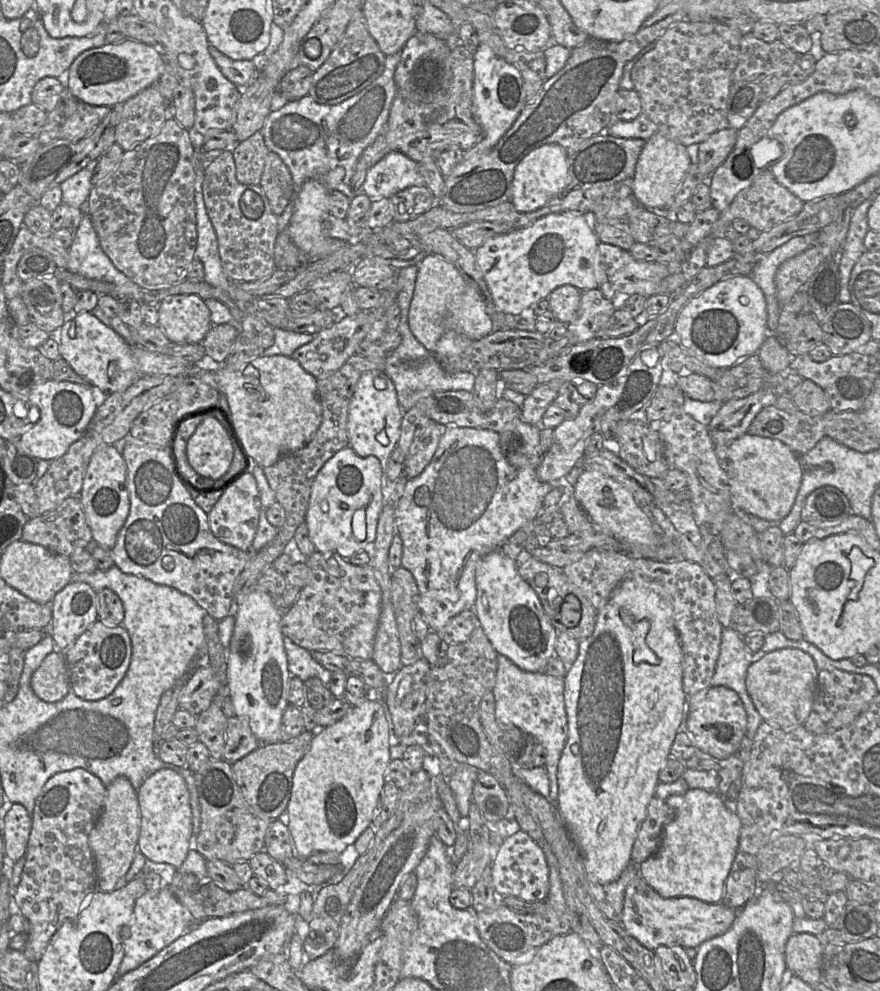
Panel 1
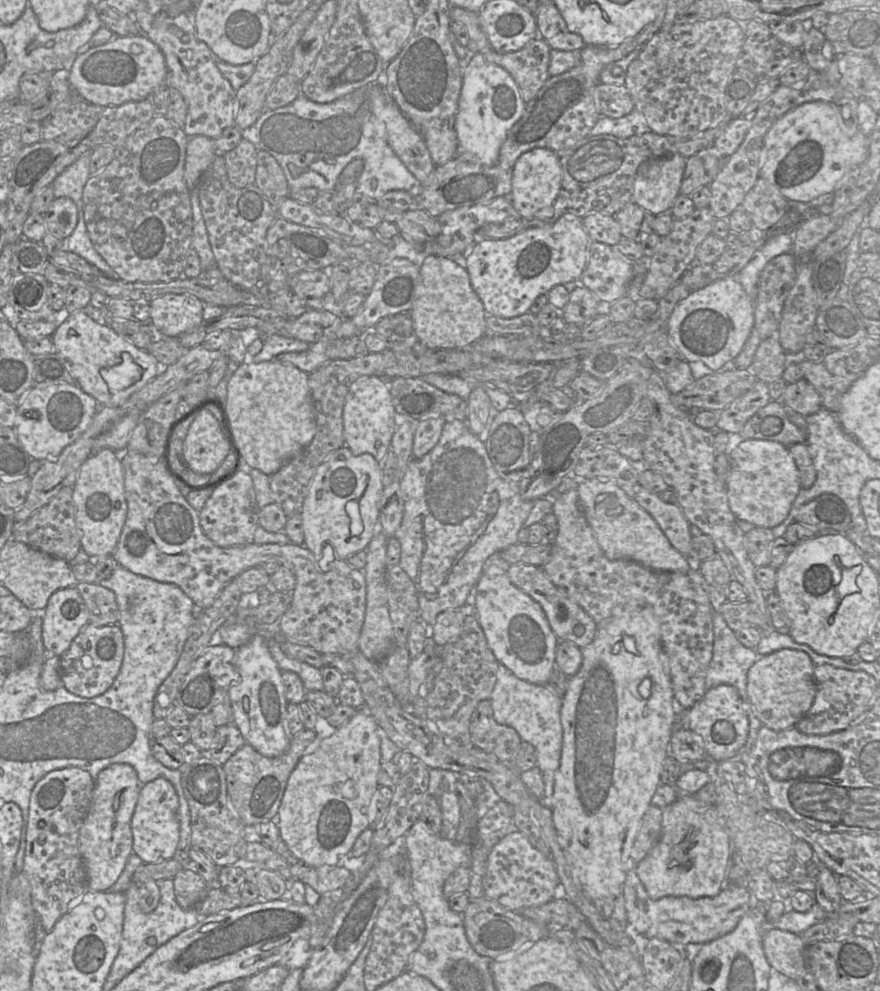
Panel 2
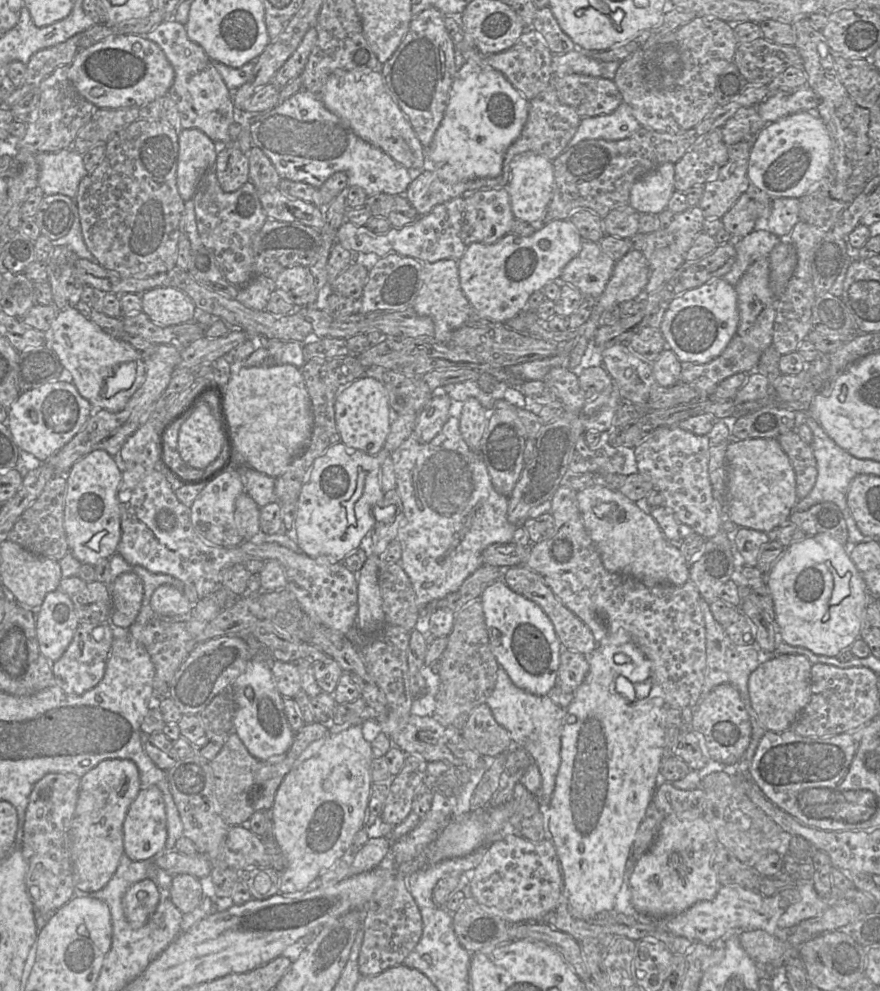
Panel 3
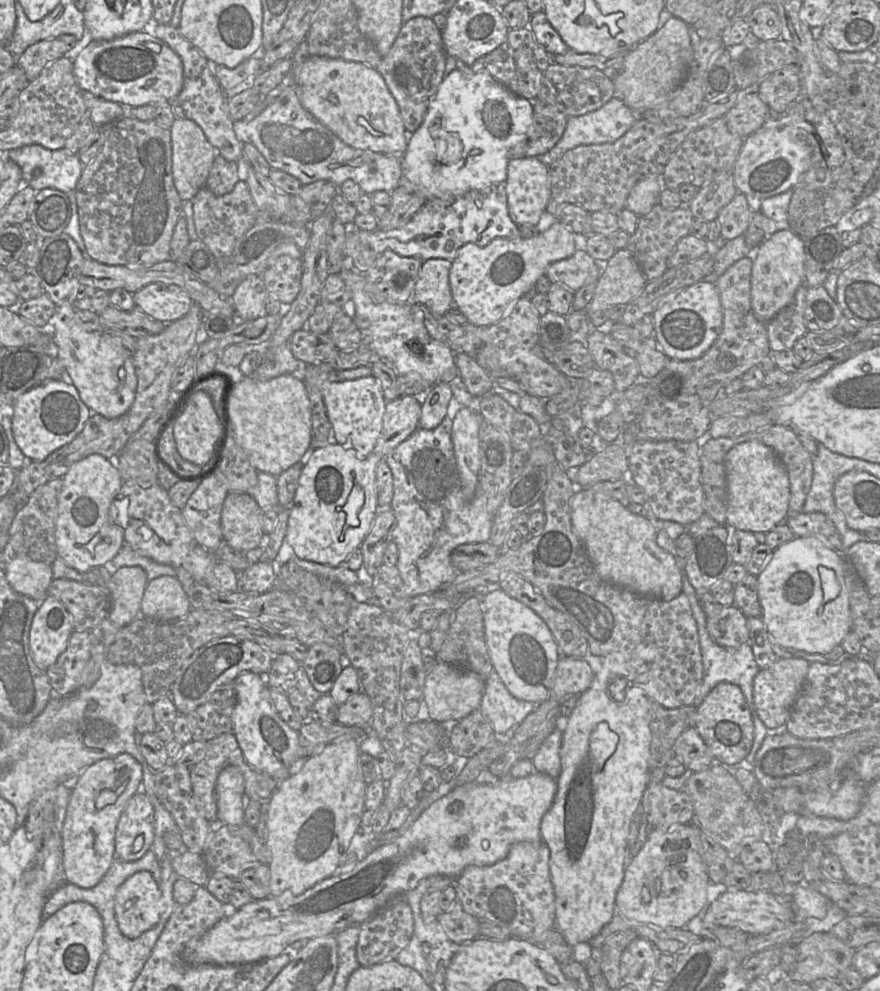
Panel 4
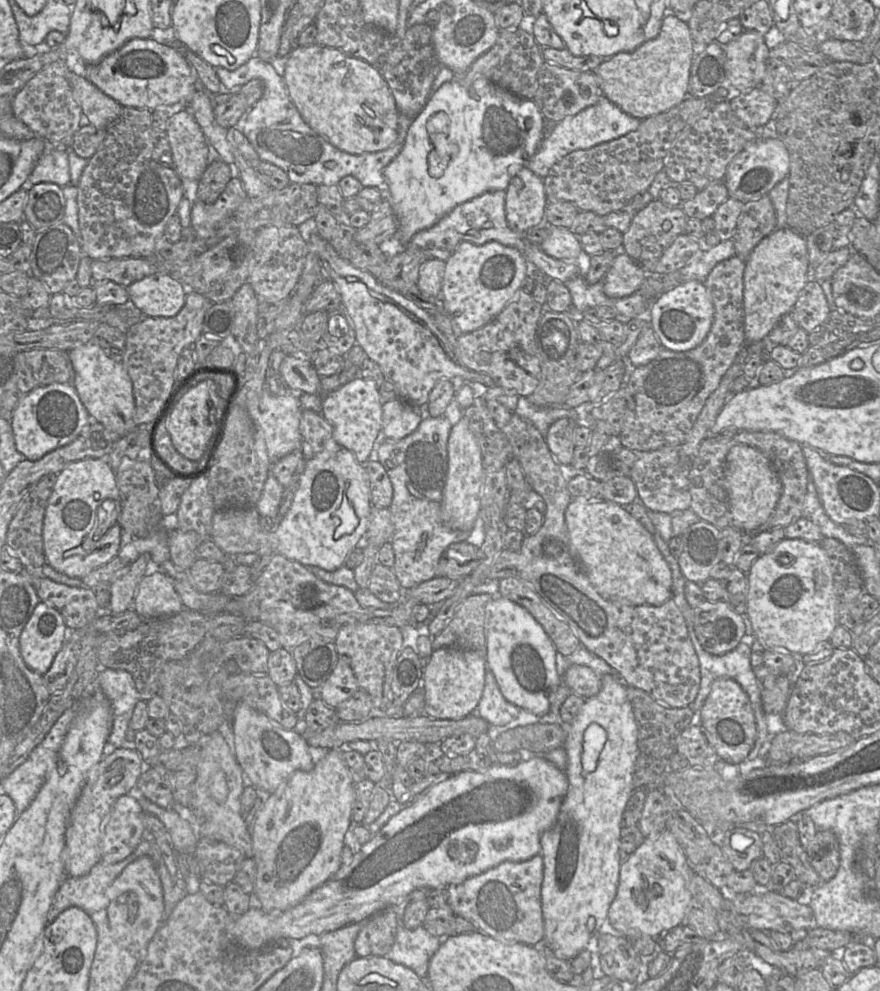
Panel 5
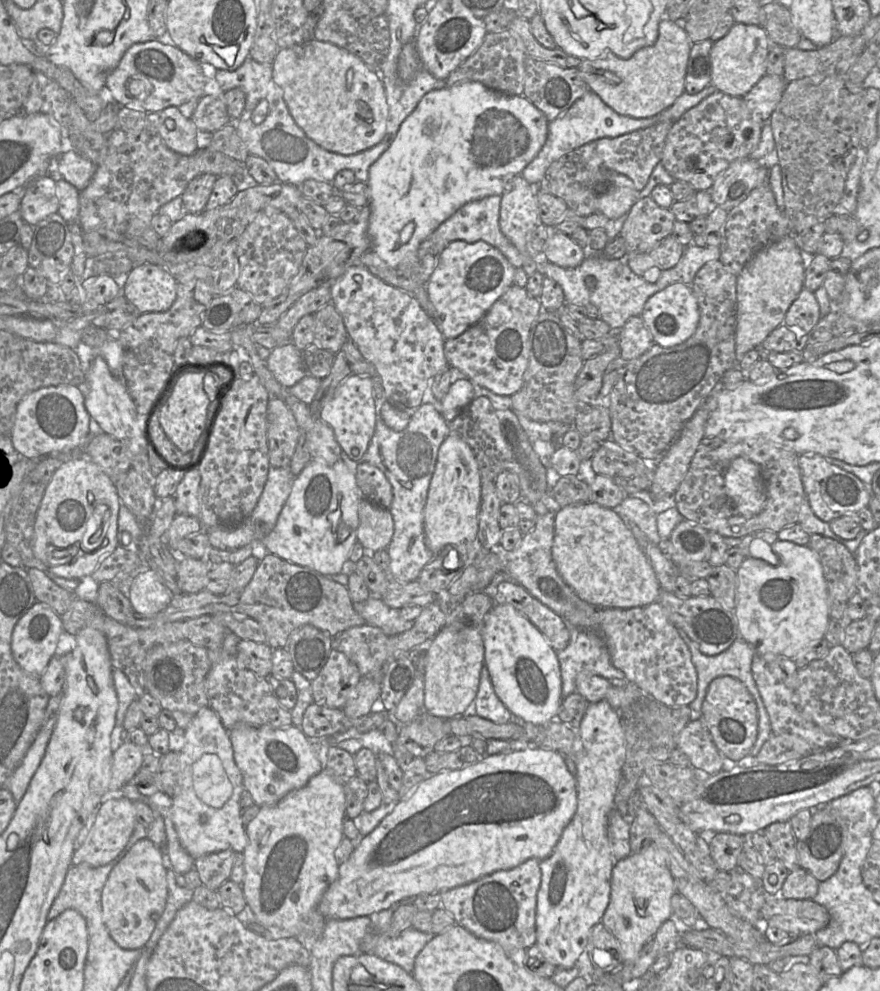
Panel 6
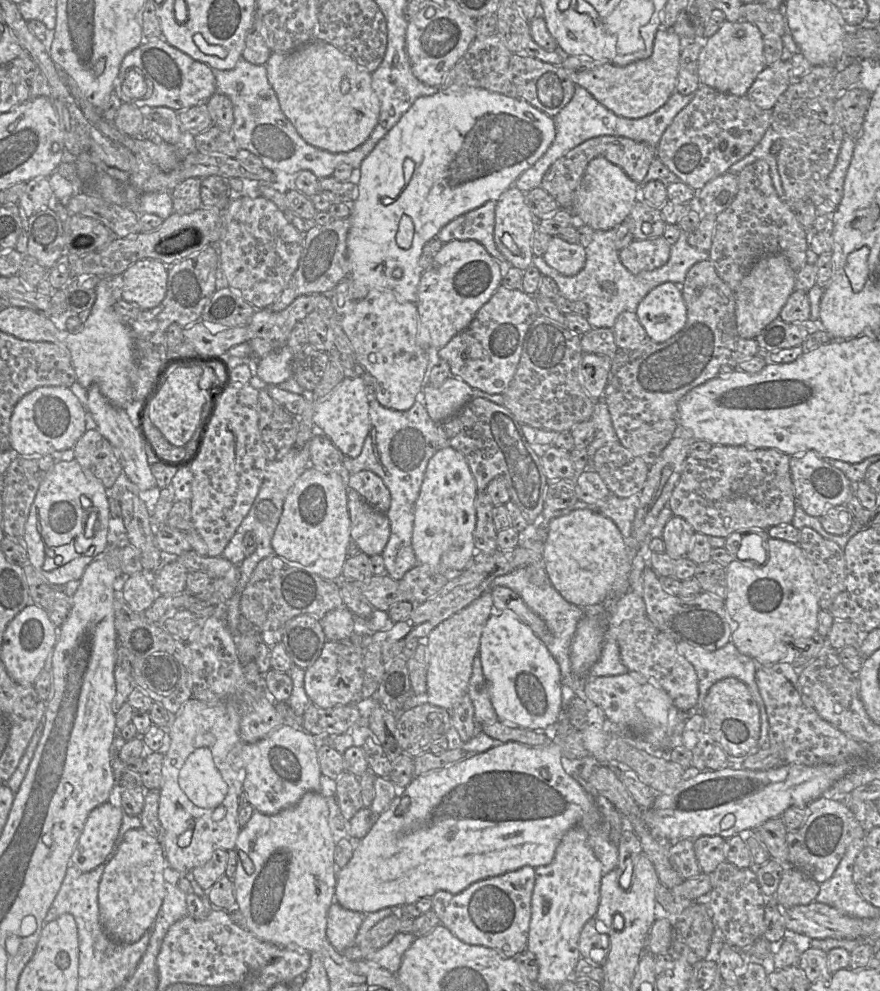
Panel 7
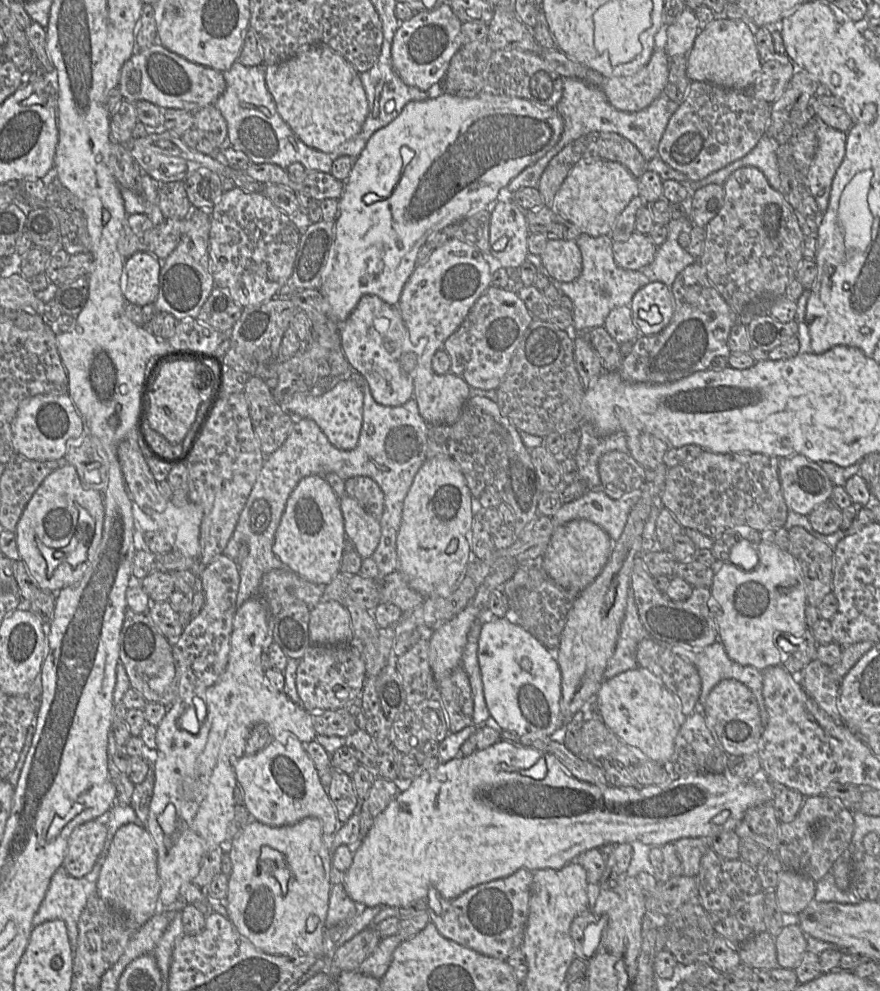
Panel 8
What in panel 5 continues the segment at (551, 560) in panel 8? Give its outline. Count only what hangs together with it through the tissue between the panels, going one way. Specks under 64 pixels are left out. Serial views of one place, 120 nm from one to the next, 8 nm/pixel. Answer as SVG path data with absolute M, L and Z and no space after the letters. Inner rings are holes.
M573 498L566 508L565 522L570 553L603 598L629 605L661 606L672 597L672 573L653 536L623 506L610 500Z

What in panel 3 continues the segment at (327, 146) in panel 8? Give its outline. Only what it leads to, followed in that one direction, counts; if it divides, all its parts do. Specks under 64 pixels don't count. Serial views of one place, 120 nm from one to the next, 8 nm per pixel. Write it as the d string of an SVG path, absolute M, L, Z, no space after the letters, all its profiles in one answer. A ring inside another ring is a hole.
M335 70L327 78L319 96L324 106L349 125L358 137L381 149L405 168L424 170L425 148L391 95L380 72Z

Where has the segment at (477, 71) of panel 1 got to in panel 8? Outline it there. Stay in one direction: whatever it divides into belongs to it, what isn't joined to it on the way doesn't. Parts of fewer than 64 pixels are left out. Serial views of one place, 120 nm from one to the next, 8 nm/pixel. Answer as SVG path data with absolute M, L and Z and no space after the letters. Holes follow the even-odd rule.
M443 91L441 93L434 93L434 96L426 100L408 102L392 122L375 131L368 139L364 149L354 159L350 174L344 182L343 194L338 199L338 216L334 221L335 242L333 257L331 257L330 262L326 264L323 270L322 283L319 288L330 305L332 318L338 324L342 324L364 295L375 295L384 302L397 306L403 287L417 265L418 250L428 237L470 214L490 208L499 198L499 191L507 187L511 180L525 168L543 157L557 143L562 131L563 119L556 111L556 108L539 107L525 98L486 93L478 93L475 96L460 96ZM402 146L408 146L415 152L413 159L405 166L403 166L400 153ZM368 193L375 193L381 199L372 204L366 204L363 201L363 197Z

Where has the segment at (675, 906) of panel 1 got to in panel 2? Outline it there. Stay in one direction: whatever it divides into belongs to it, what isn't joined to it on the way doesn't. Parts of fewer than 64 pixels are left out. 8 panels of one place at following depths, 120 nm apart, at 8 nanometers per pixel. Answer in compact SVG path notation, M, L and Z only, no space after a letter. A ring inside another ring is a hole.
M634 869L628 871L623 886L627 922L646 939L657 938L680 948L688 944L703 945L731 932L740 919L757 903L745 886L726 885L714 897L663 897L651 899Z

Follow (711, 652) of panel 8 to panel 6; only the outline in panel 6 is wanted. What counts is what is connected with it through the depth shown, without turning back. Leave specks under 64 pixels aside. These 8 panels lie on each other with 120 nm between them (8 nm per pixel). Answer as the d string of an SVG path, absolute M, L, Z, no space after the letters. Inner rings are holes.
M683 630L678 631L681 638L683 639L683 641L685 642L690 651L692 663L695 666L697 672L697 696L695 700L690 705L688 705L691 709L691 720L697 720L702 718L702 704L706 696L708 687L714 679L721 676L731 676L737 678L745 685L745 687L747 688L748 692L752 695L757 705L759 733L752 750L745 758L751 759L752 757L756 757L764 743L772 734L772 731L769 715L765 709L764 703L762 701L762 698L760 696L760 693L758 691L758 688L752 675L752 661L756 654L754 649L746 641L744 641L743 638L738 636L737 639L732 643L732 645L720 654L715 656L707 656L701 653L701 651L698 648L698 645L693 640L691 640Z

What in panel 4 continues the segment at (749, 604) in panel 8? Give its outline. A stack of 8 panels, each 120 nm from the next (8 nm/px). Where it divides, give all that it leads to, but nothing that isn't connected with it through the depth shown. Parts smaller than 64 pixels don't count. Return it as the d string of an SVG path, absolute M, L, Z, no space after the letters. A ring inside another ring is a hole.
M815 536L795 537L777 547L763 571L757 575L762 620L772 644L808 654L828 654L840 645L851 630L849 591L845 583L845 563L839 554Z

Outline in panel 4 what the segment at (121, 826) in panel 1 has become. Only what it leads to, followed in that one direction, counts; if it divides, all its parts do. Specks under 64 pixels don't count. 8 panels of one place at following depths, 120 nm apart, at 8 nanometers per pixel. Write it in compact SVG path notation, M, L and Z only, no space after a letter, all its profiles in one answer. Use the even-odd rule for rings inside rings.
M121 753L97 761L72 782L71 796L62 828L63 867L68 883L84 889L96 886L116 858L115 833L120 816L128 801L142 787L142 765L130 754Z

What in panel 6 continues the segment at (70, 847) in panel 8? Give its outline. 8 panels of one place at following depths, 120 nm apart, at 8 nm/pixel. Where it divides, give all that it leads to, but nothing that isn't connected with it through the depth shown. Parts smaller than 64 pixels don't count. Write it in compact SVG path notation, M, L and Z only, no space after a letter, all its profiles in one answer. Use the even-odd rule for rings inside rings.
M123 796L119 799L105 798L99 806L94 823L84 841L78 844L72 856L72 864L88 864L100 867L114 860L128 843L136 825L133 801Z

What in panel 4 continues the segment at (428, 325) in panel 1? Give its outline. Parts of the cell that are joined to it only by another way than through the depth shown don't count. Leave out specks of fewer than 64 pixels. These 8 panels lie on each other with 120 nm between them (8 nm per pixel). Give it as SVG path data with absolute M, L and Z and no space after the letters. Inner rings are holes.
M432 258L422 261L415 285L413 302L429 308L433 313L445 315L453 308L449 285L451 261Z

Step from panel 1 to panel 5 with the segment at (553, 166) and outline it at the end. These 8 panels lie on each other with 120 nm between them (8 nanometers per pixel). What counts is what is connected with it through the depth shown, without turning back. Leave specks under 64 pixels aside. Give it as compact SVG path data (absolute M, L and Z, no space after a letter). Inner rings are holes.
M523 165L514 177L523 181L523 187L517 189L512 184L512 178L505 190L505 217L508 226L516 232L525 232L536 227L544 216L547 197L544 191L543 178L534 174L527 166Z

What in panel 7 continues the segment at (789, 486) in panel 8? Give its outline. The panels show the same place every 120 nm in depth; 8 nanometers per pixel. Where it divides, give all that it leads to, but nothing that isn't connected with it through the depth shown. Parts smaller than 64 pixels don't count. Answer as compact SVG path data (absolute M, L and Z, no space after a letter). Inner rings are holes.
M815 451L800 452L790 457L790 472L795 498L812 517L821 517L830 507L843 506L853 496L852 483L839 469L830 465Z

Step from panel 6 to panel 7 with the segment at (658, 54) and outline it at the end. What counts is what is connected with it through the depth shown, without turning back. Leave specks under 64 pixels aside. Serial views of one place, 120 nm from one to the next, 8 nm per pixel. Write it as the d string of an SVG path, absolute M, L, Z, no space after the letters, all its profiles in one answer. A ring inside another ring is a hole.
M659 28L650 57L618 66L595 62L587 57L565 56L561 67L576 86L585 88L599 103L614 114L626 118L645 117L661 106L676 91L682 39L672 30Z

